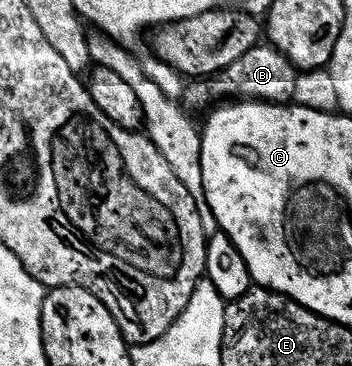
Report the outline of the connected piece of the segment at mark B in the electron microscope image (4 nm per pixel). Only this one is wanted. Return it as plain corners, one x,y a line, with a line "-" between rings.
261,43
246,52
236,63
230,64
221,73
185,84
182,94
182,105
193,114
203,114
221,103
241,101
258,101
270,105
286,105
292,101
298,70
291,61
271,44

